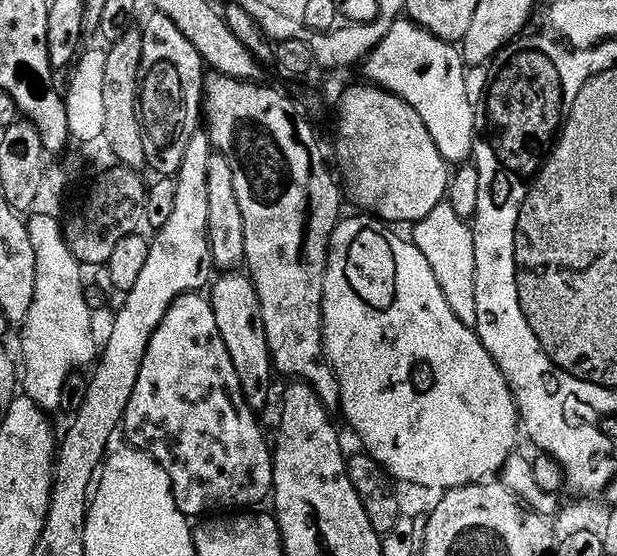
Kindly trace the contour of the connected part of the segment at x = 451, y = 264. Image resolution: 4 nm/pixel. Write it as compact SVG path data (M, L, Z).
M443 201L418 223L413 224L412 242L424 253L424 261L432 265L432 273L436 273L436 281L440 281L440 289L444 289L444 297L448 305L452 305L452 313L460 317L467 327L477 328L476 313L476 245L471 224L457 215L448 201Z

